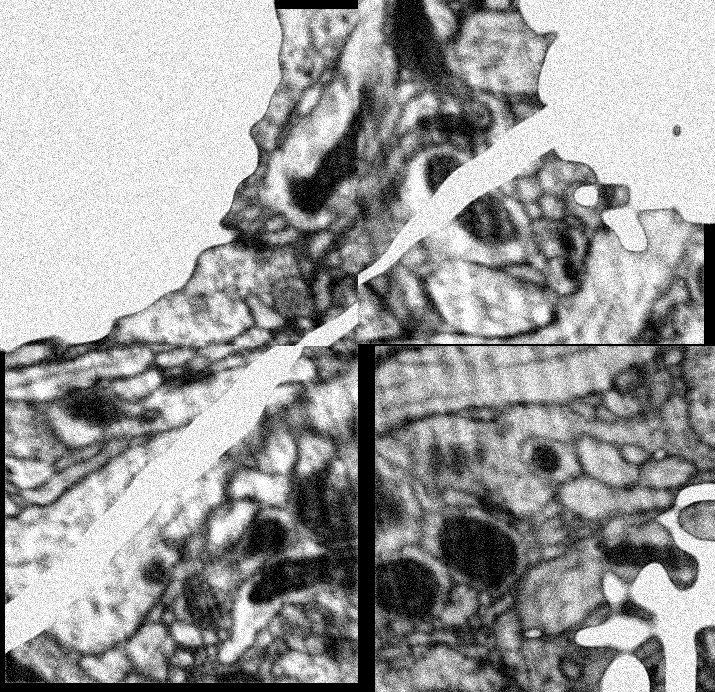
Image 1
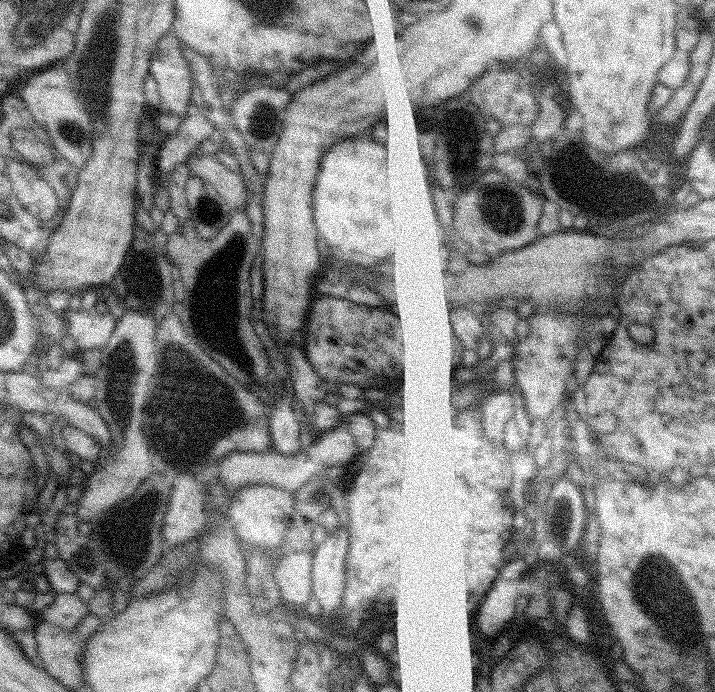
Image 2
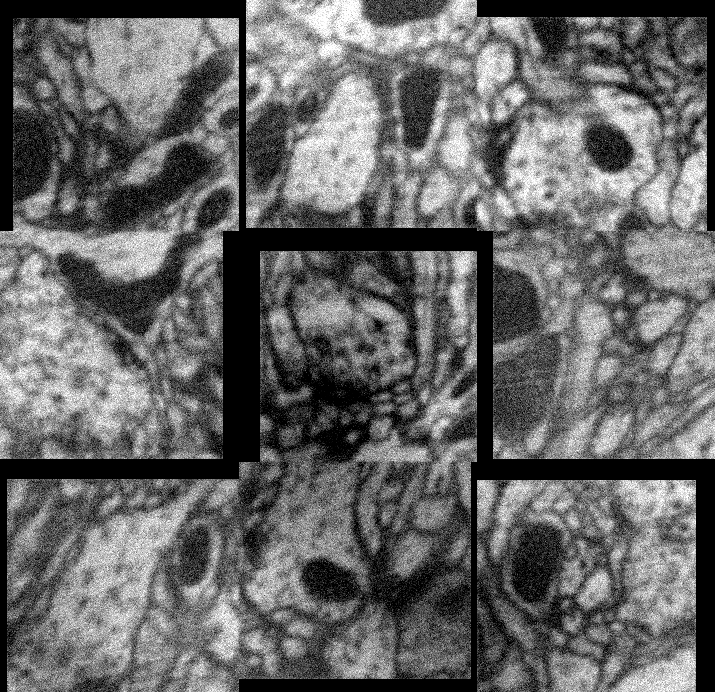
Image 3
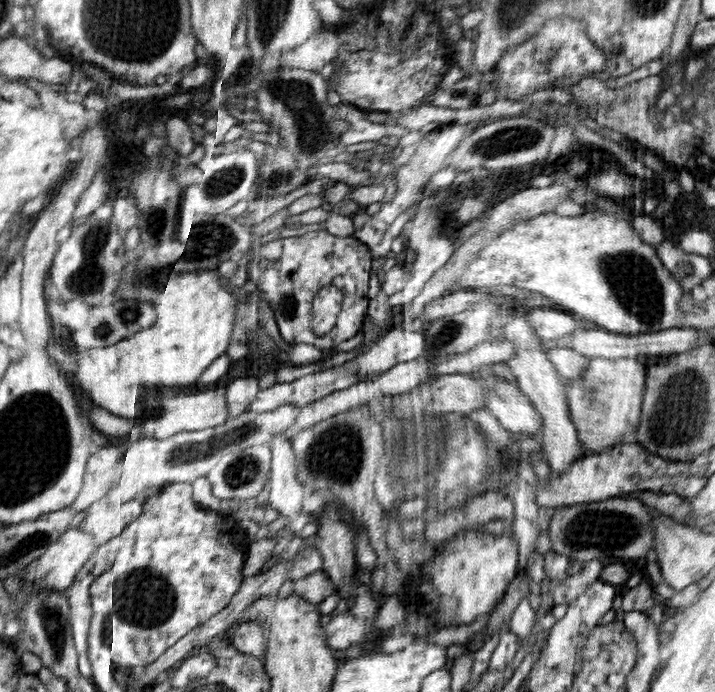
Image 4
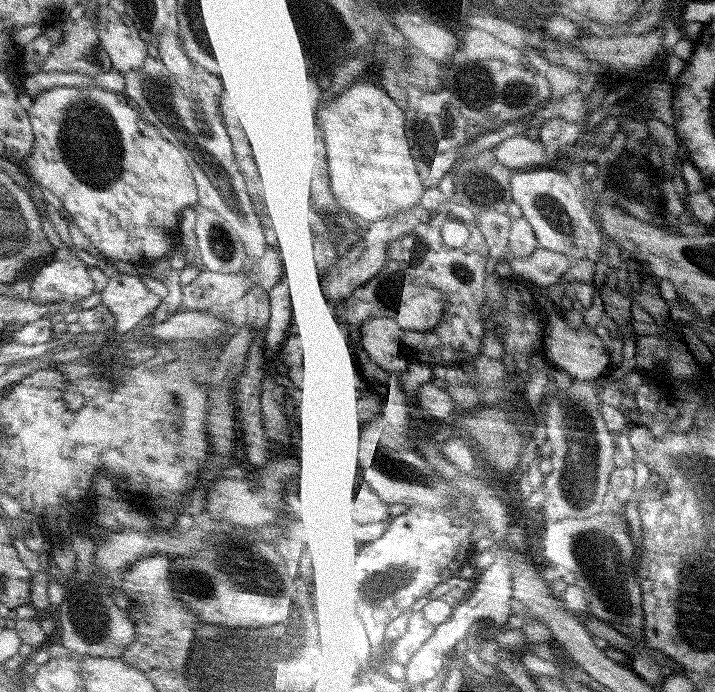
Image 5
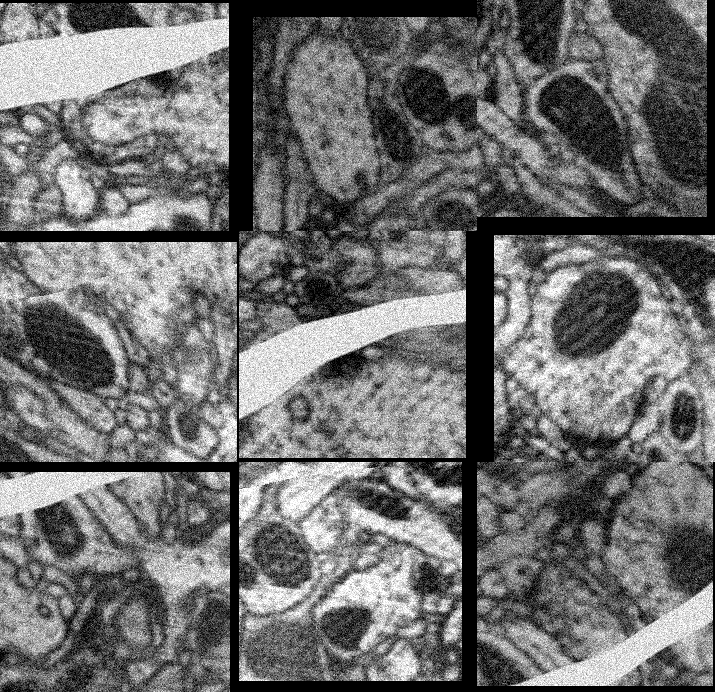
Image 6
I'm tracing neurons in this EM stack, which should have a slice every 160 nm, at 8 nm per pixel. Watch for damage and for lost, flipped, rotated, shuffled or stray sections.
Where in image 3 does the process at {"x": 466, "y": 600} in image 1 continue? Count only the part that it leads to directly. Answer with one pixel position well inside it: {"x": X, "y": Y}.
{"x": 654, "y": 319}

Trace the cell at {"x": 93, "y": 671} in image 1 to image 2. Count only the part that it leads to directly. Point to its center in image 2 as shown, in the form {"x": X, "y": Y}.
{"x": 63, "y": 658}

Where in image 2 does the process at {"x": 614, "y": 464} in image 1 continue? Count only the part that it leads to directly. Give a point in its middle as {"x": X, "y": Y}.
{"x": 231, "y": 186}

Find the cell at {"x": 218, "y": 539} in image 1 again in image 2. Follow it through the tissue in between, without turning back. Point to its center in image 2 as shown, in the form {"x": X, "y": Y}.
{"x": 185, "y": 520}

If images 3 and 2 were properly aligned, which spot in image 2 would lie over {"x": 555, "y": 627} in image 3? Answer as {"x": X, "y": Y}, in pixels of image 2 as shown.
{"x": 91, "y": 604}

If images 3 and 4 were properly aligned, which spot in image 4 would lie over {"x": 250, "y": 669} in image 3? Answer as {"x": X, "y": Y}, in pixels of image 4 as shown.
{"x": 693, "y": 196}

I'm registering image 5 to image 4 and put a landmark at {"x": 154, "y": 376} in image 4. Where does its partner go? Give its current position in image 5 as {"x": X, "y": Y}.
{"x": 337, "y": 155}

